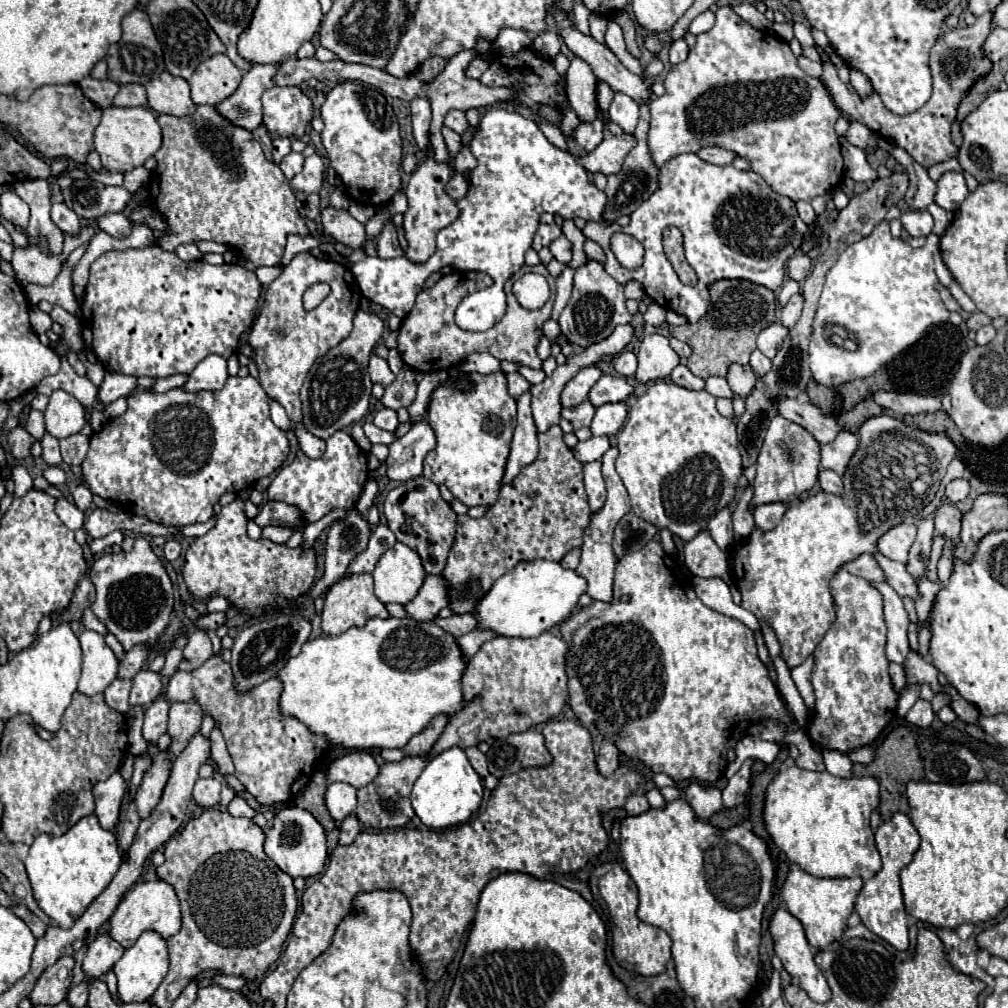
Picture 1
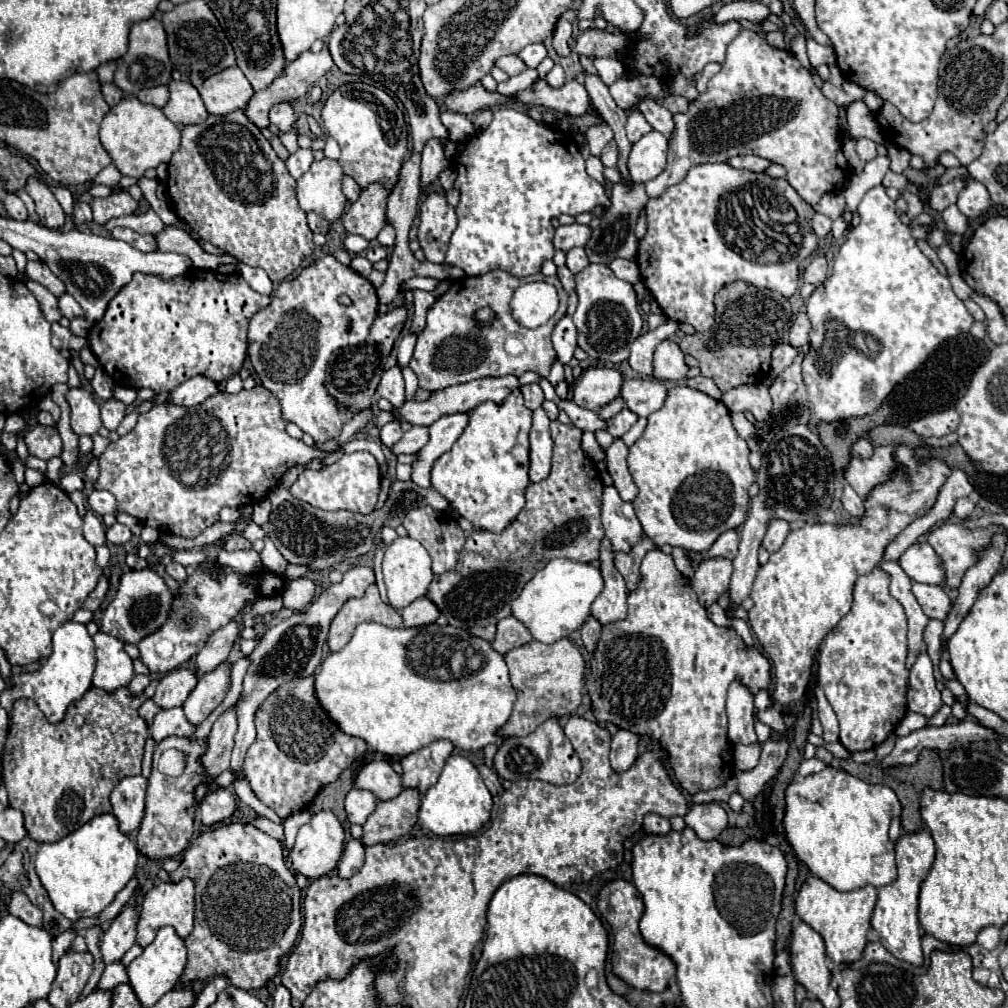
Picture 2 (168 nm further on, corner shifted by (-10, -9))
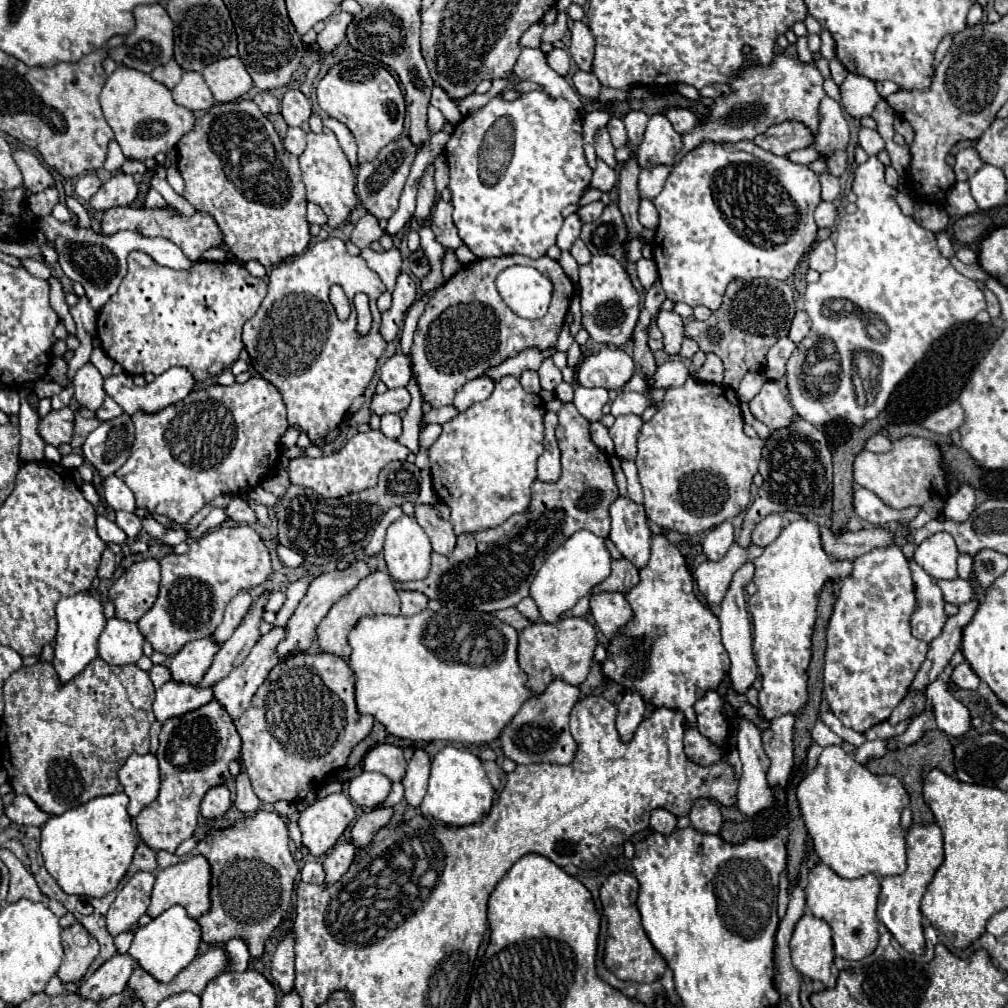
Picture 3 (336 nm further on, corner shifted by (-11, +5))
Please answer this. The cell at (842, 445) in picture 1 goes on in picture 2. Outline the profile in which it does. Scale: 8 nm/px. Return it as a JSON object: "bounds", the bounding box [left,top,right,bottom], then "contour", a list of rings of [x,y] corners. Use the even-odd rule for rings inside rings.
{"bounds":[844,446,898,500],"contour":[[[880,446],[874,450],[874,456],[868,460],[862,458],[850,460],[844,478],[862,500],[868,498],[874,486],[888,482],[892,478],[894,470],[898,468],[894,452],[896,452],[894,446]]]}

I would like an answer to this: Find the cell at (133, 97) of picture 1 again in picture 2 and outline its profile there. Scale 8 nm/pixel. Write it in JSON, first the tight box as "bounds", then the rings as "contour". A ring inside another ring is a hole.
{"bounds":[136,86,170,108],"contour":[[[154,86],[150,90],[140,90],[136,96],[138,96],[138,100],[142,100],[146,104],[154,104],[158,108],[162,108],[168,102],[168,98],[170,98],[168,86]]]}

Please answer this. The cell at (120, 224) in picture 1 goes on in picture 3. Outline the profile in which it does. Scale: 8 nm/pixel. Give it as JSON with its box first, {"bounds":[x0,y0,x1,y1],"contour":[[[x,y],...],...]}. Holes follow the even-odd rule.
{"bounds":[101,206,221,262],"contour":[[[121,206],[121,208],[109,208],[101,220],[101,232],[103,234],[113,234],[119,230],[133,230],[139,232],[143,236],[163,236],[167,240],[171,240],[173,244],[177,244],[183,254],[187,258],[191,258],[193,262],[201,260],[201,254],[213,246],[219,246],[221,240],[221,232],[215,224],[215,220],[211,220],[209,214],[205,212],[195,212],[191,218],[187,216],[175,216],[171,208],[157,208],[157,210],[147,210],[147,208],[133,208],[133,206]]]}

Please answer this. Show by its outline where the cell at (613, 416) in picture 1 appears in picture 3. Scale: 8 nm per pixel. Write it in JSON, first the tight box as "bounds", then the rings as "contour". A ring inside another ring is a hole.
{"bounds":[611,390,647,416],"contour":[[[621,390],[617,394],[617,398],[611,404],[611,414],[617,416],[625,416],[625,414],[643,414],[643,410],[647,408],[647,398],[641,392],[625,392]]]}

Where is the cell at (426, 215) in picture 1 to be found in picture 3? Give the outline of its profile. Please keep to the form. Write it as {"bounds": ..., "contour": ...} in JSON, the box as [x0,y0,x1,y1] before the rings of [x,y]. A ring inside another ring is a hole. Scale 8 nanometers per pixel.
{"bounds":[429,200,463,250],"contour":[[[437,200],[437,204],[431,210],[431,216],[429,216],[429,226],[435,234],[435,240],[443,248],[453,248],[455,250],[463,244],[463,240],[459,240],[459,234],[455,232],[451,214],[453,214],[453,204],[445,202],[445,200]]]}

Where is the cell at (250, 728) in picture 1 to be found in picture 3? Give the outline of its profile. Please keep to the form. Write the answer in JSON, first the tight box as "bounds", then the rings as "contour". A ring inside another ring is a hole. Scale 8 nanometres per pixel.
{"bounds":[235,652,375,802],"contour":[[[319,652],[319,654],[315,654],[315,656],[311,656],[311,654],[291,656],[291,658],[287,658],[285,662],[279,662],[279,664],[269,672],[267,680],[259,686],[259,690],[257,690],[255,696],[253,696],[253,716],[241,716],[241,718],[237,720],[237,724],[235,724],[235,726],[237,726],[237,732],[239,732],[241,740],[243,740],[241,758],[243,758],[245,766],[247,766],[247,774],[249,774],[249,778],[251,778],[253,790],[255,790],[255,794],[257,794],[257,798],[259,798],[261,802],[277,802],[277,800],[301,802],[301,800],[305,800],[305,796],[307,796],[309,792],[317,792],[317,790],[319,790],[319,786],[323,784],[323,778],[325,778],[329,772],[333,772],[333,770],[345,766],[347,756],[349,756],[349,752],[353,750],[353,746],[359,744],[359,742],[371,732],[375,720],[373,720],[373,716],[359,716],[359,712],[357,712],[357,708],[355,708],[355,694],[353,694],[353,684],[355,684],[355,682],[353,682],[353,680],[355,680],[355,678],[351,676],[351,670],[347,668],[345,660],[339,658],[339,656],[335,656],[335,654],[327,654],[327,652]]]}

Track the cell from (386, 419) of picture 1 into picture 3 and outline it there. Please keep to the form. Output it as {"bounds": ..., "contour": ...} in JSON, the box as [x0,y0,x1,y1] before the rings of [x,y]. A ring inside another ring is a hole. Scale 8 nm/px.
{"bounds":[381,414,401,438],"contour":[[[383,414],[381,416],[381,432],[387,438],[399,438],[401,436],[401,418],[399,418],[399,414]]]}

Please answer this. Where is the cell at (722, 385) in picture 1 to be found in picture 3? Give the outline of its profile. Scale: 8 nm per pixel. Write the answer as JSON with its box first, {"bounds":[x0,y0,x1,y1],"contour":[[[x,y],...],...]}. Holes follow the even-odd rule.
{"bounds":[749,380,795,428],"contour":[[[767,380],[759,394],[749,402],[751,412],[757,420],[767,424],[769,428],[785,428],[791,422],[791,416],[795,410],[791,408],[791,402],[783,396],[779,384],[775,380]]]}

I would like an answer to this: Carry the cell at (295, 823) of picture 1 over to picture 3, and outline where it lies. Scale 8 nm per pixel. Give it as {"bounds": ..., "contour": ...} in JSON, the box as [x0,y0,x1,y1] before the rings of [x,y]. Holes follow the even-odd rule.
{"bounds":[299,794,355,856],"contour":[[[329,794],[305,812],[301,812],[299,828],[303,834],[303,846],[311,856],[329,852],[343,836],[345,828],[355,818],[355,808],[345,794]]]}

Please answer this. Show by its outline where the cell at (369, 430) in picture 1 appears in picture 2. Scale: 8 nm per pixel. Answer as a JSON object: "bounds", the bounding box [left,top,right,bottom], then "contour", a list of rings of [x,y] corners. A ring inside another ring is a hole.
{"bounds":[392,426,430,454],"contour":[[[412,426],[408,432],[404,432],[400,442],[392,446],[392,452],[394,454],[414,454],[422,446],[426,446],[428,440],[430,440],[428,426]]]}

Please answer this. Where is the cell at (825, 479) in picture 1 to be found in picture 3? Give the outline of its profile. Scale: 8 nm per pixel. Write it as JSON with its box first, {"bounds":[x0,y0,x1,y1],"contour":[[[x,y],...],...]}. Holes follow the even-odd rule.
{"bounds":[853,484,921,526],"contour":[[[859,484],[853,486],[853,508],[861,520],[867,520],[875,526],[883,526],[887,522],[899,522],[901,526],[909,526],[909,522],[921,512],[921,508],[915,508],[915,506],[903,508],[903,510],[889,508],[873,492],[869,492],[867,488],[861,488]]]}

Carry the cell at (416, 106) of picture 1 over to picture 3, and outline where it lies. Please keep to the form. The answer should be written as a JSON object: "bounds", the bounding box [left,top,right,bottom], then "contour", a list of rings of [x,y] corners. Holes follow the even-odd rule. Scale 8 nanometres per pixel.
{"bounds":[415,164,437,222],"contour":[[[433,164],[427,166],[427,170],[423,172],[423,178],[419,182],[419,194],[417,194],[417,210],[415,210],[415,218],[419,222],[425,222],[431,214],[431,208],[435,204],[437,192],[435,192],[435,182],[433,182]]]}

